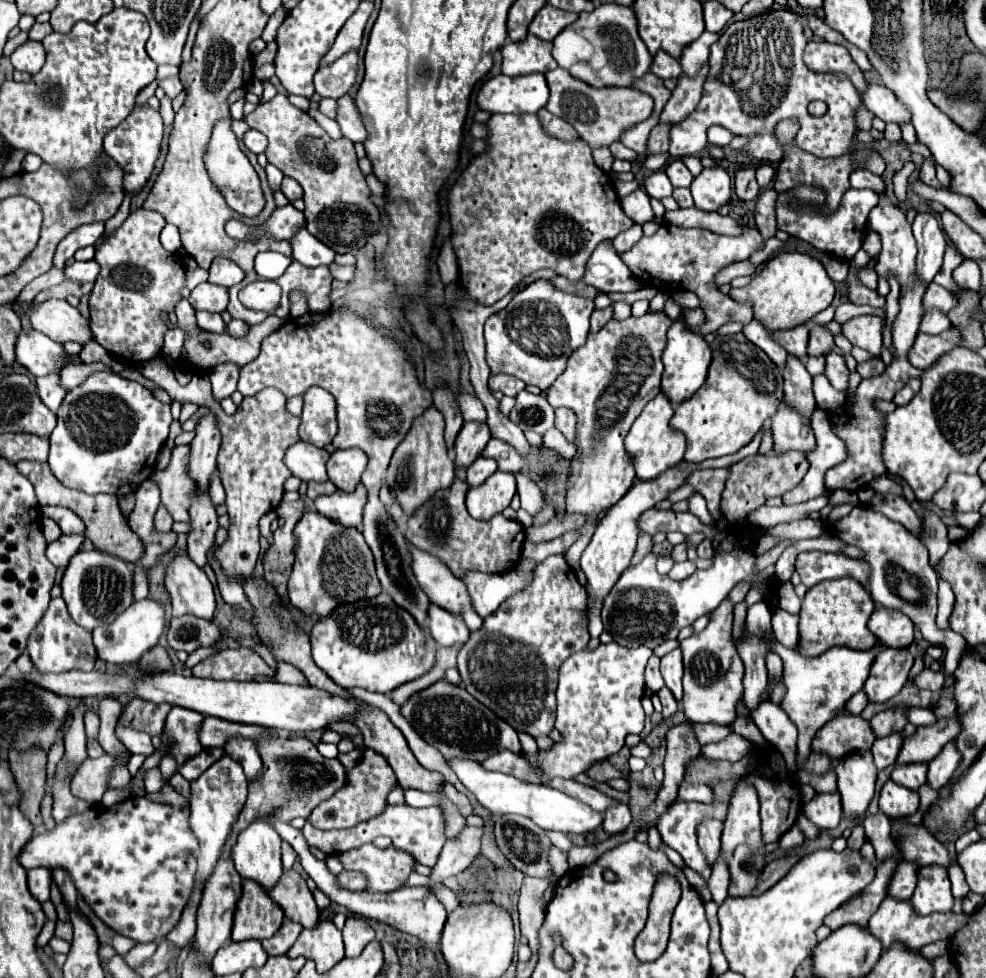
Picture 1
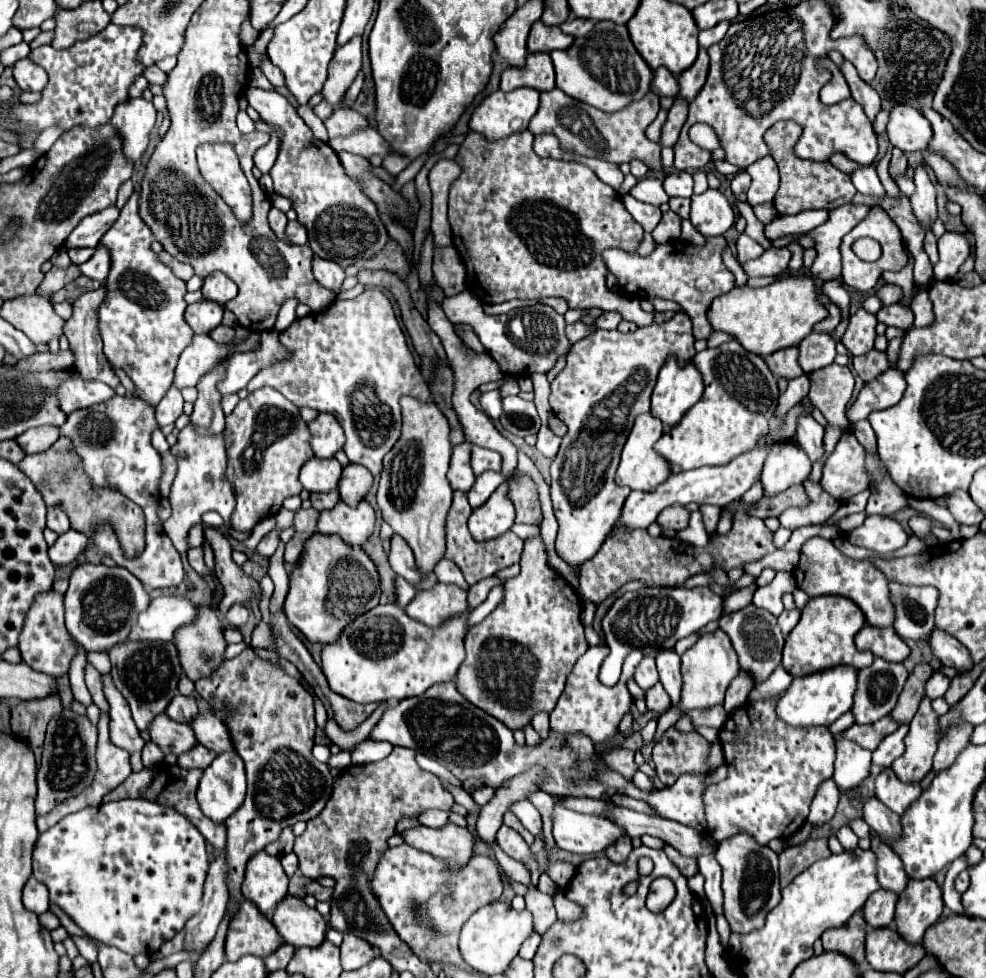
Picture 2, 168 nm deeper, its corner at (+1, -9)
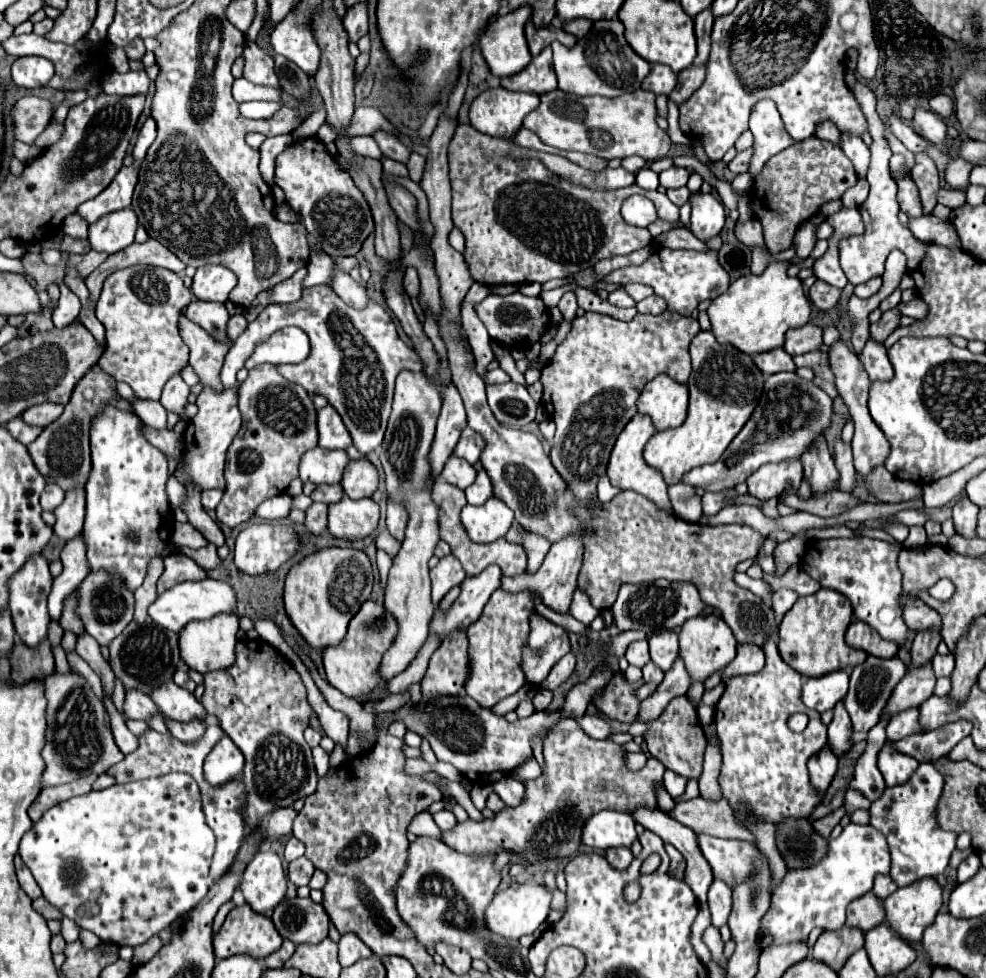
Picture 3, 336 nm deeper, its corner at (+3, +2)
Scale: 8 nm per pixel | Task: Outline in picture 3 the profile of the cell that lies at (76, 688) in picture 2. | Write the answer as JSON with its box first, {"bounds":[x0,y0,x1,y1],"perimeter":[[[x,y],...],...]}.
{"bounds":[48,538,90,622],"perimeter":[[[80,538],[66,542],[60,558],[62,558],[64,570],[58,578],[54,578],[54,586],[52,586],[52,592],[48,596],[48,612],[50,612],[50,618],[54,622],[60,622],[64,600],[86,578],[88,568],[90,568],[88,560],[84,558],[84,542],[80,542]]]}

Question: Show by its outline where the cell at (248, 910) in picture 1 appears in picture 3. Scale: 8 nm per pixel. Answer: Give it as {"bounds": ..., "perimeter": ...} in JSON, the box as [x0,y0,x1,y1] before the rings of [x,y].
{"bounds":[214,904,282,960],"perimeter":[[[248,904],[234,906],[220,932],[214,936],[214,954],[218,960],[248,952],[254,958],[266,958],[282,944],[282,936],[272,920],[254,912]]]}

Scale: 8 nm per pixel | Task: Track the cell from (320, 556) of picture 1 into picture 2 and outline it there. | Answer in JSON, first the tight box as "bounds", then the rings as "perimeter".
{"bounds":[284,533,380,645],"perimeter":[[[314,533],[304,545],[300,563],[290,573],[290,591],[284,601],[284,613],[286,613],[286,619],[310,643],[326,645],[326,643],[334,643],[350,621],[354,621],[362,613],[374,609],[378,605],[378,601],[380,601],[380,579],[378,579],[372,559],[362,549],[352,549],[350,545],[346,545],[340,537],[328,537],[328,535]]]}

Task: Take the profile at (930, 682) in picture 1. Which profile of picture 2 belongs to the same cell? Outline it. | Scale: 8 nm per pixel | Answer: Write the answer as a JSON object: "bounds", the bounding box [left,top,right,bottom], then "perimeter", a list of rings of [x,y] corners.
{"bounds":[926,671,950,699],"perimeter":[[[936,671],[936,673],[930,677],[928,685],[926,685],[926,695],[928,695],[930,699],[942,697],[942,695],[948,691],[948,687],[950,687],[950,679],[948,679],[944,673]]]}

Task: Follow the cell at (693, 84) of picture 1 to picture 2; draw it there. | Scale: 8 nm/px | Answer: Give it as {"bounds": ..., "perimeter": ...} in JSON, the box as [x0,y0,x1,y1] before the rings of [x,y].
{"bounds":[678,49,708,101],"perimeter":[[[700,49],[694,65],[678,75],[678,83],[680,83],[678,97],[692,101],[698,95],[698,91],[702,89],[702,85],[706,83],[706,75],[708,75],[708,53],[706,53],[706,49]]]}

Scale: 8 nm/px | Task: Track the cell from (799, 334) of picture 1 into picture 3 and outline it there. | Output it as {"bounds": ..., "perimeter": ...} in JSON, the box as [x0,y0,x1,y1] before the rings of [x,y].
{"bounds":[754,348,796,374],"perimeter":[[[774,348],[762,354],[754,356],[756,366],[760,366],[760,370],[764,374],[776,374],[776,372],[794,372],[796,364],[792,360],[792,356],[784,350],[784,348]]]}

